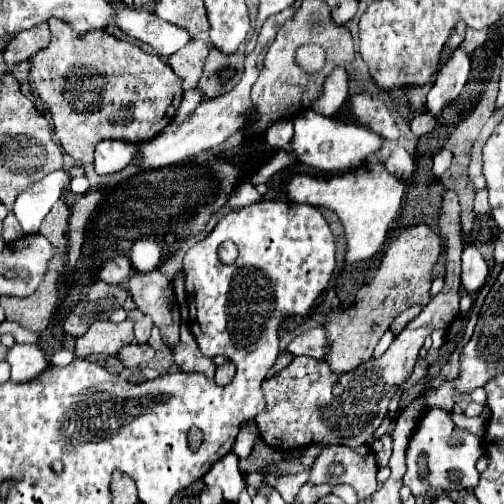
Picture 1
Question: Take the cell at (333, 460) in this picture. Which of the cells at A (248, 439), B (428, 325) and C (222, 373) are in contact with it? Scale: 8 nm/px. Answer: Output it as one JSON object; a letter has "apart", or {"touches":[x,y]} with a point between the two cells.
{"A":"apart","B":{"touches":[348,446]},"C":"apart"}

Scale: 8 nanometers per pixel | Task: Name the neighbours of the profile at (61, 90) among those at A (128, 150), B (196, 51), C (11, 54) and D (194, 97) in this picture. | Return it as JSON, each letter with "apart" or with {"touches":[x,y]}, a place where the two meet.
{"A":{"touches":[111,138]},"B":{"touches":[176,76]},"C":{"touches":[48,43]},"D":{"touches":[178,106]}}

